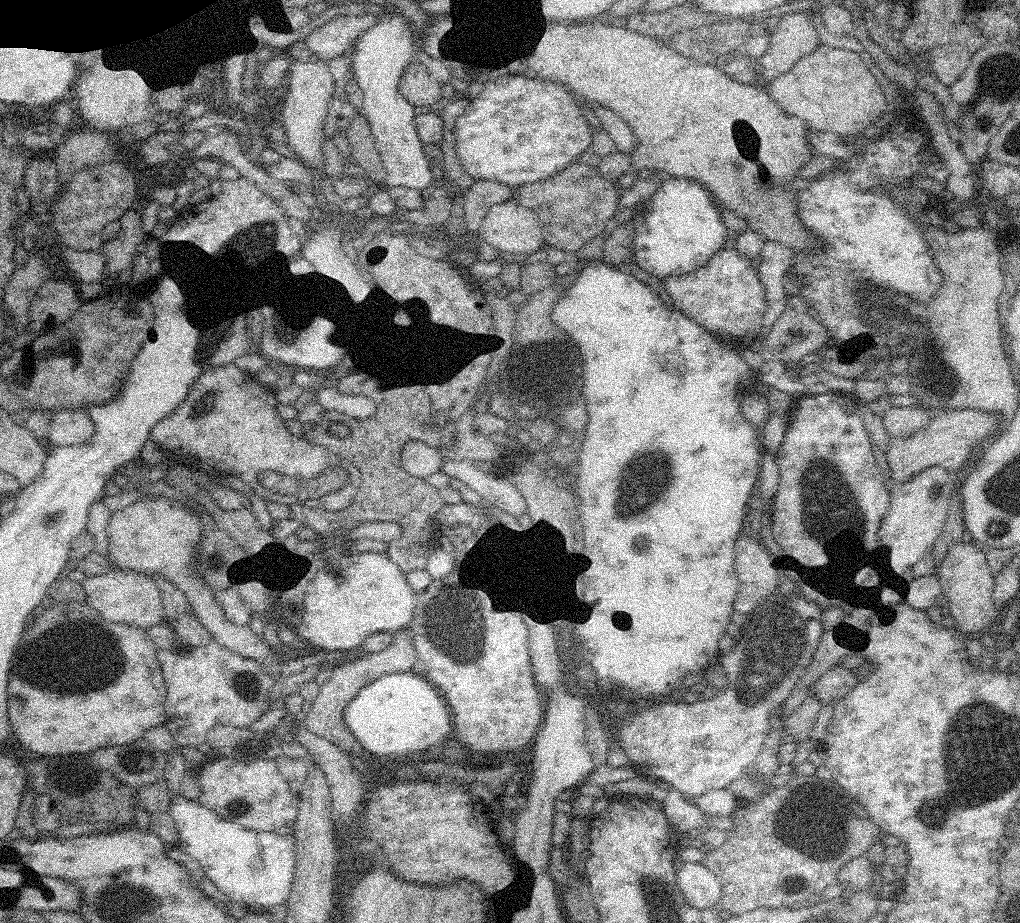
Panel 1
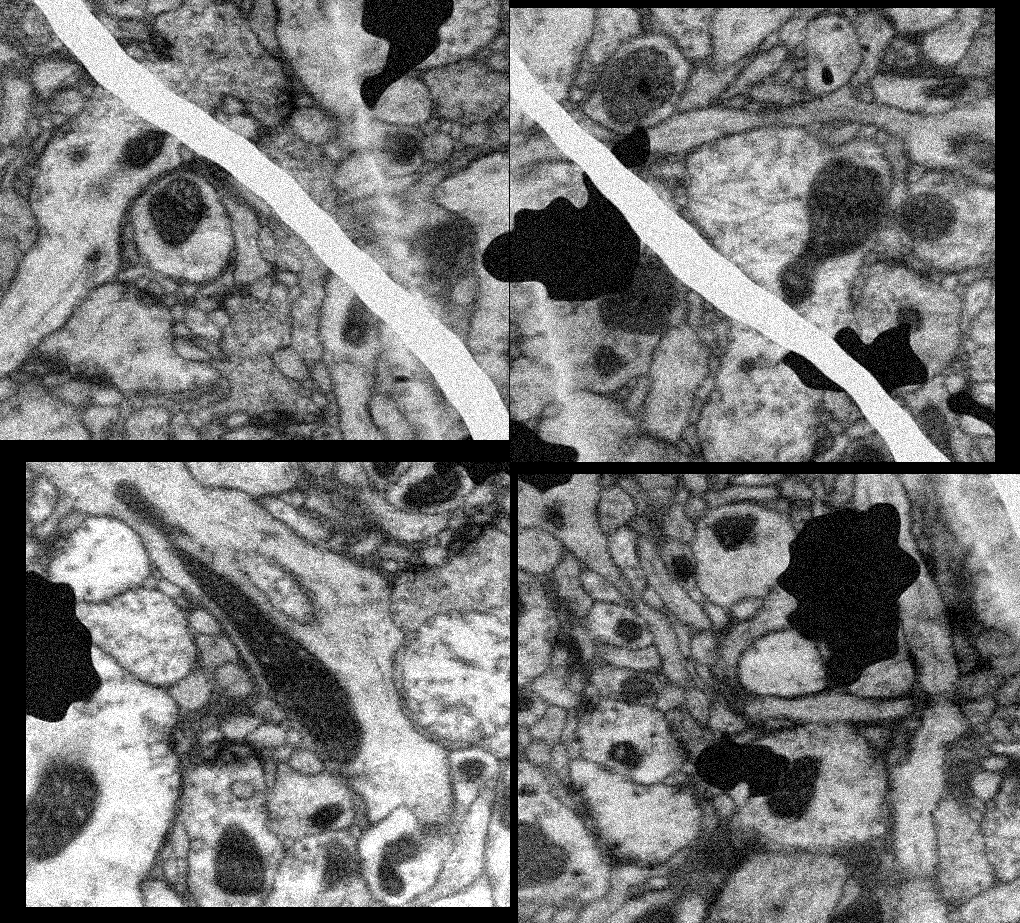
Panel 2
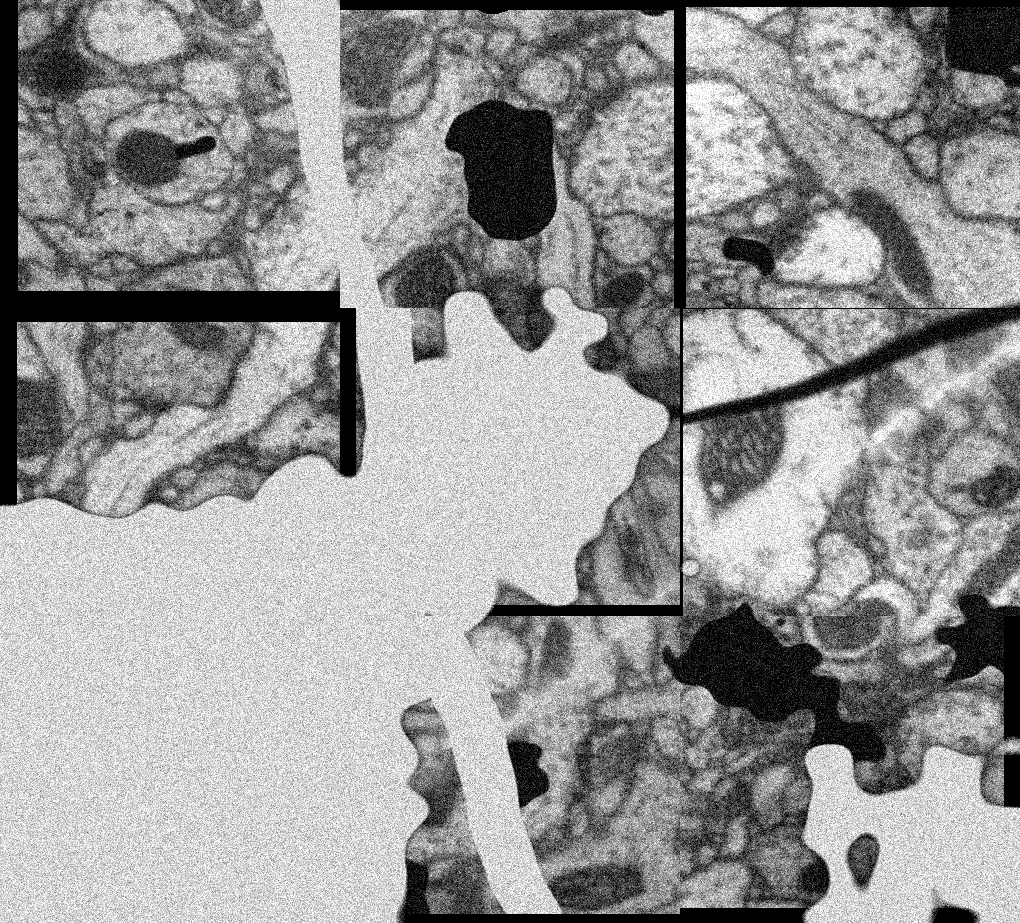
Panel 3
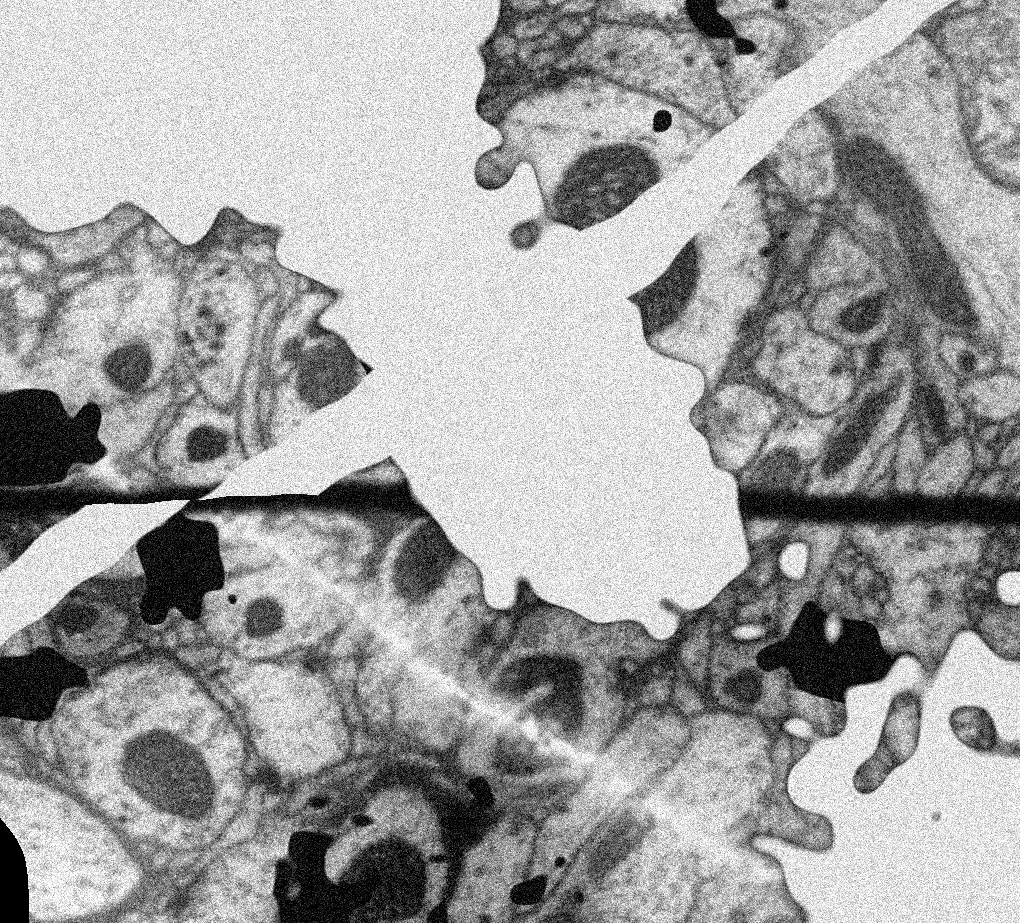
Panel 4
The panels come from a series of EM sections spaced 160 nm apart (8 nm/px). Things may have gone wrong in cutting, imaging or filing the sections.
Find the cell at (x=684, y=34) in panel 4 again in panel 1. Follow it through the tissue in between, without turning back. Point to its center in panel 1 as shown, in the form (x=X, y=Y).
(x=725, y=297)

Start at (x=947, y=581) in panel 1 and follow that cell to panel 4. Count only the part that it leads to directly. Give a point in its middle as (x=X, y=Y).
(x=941, y=481)

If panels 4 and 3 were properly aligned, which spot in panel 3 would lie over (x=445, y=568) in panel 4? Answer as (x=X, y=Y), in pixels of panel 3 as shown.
(x=531, y=729)

